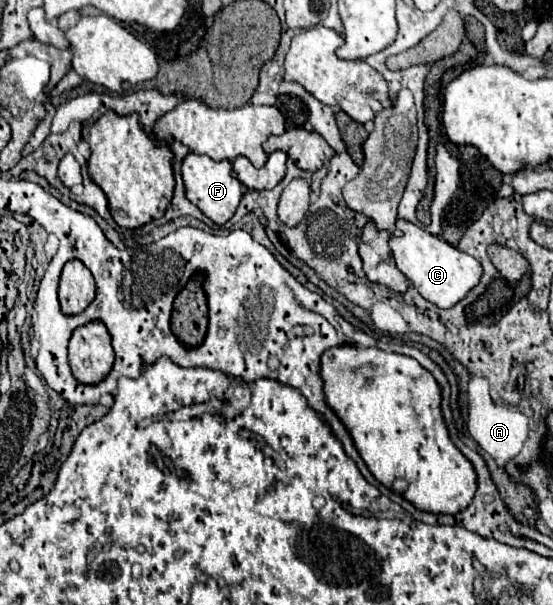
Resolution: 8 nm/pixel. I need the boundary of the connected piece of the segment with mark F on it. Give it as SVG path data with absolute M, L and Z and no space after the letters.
M190 152L182 162L182 178L184 178L184 186L186 186L186 198L192 204L196 204L214 224L222 226L234 216L234 212L240 204L240 198L244 194L244 188L238 182L238 178L232 176L232 164L228 160L216 162L208 156Z

